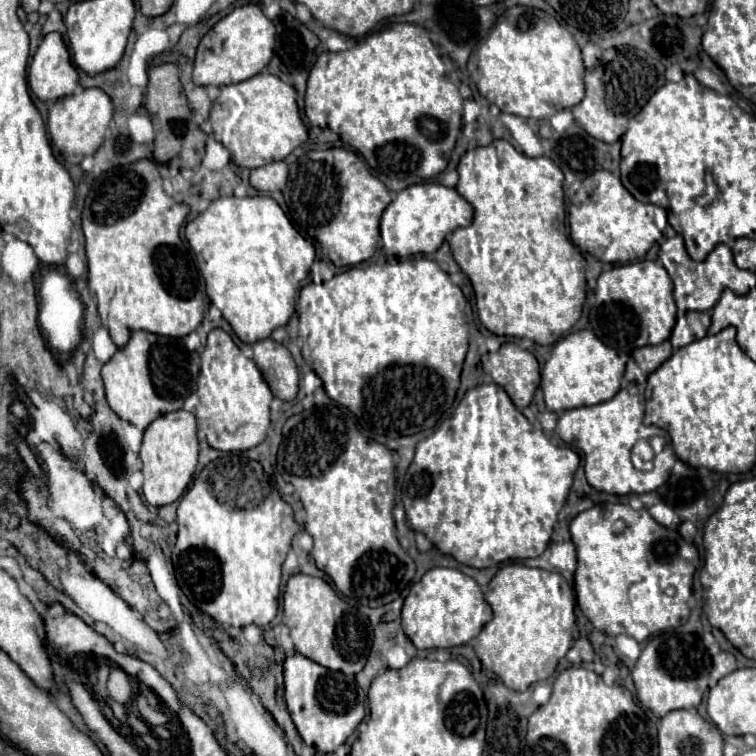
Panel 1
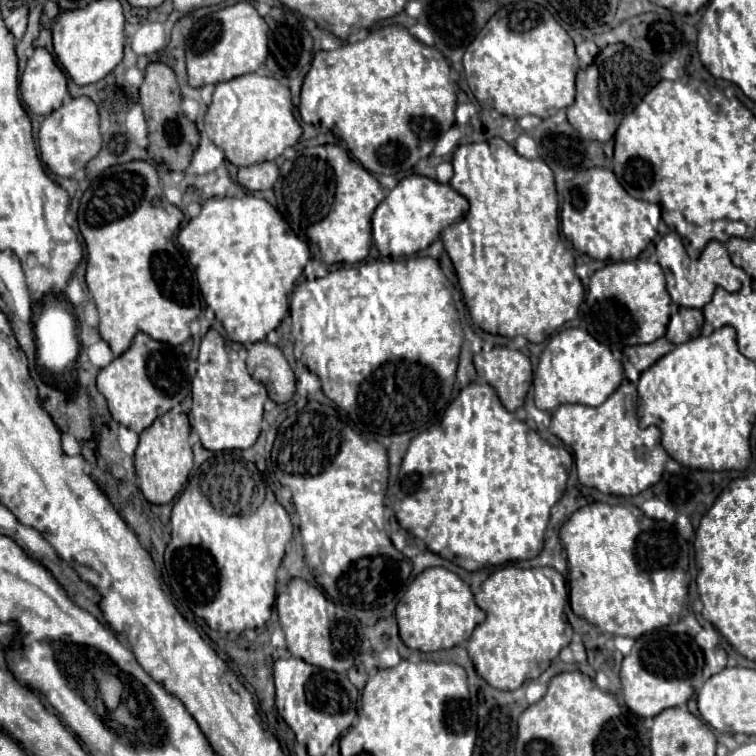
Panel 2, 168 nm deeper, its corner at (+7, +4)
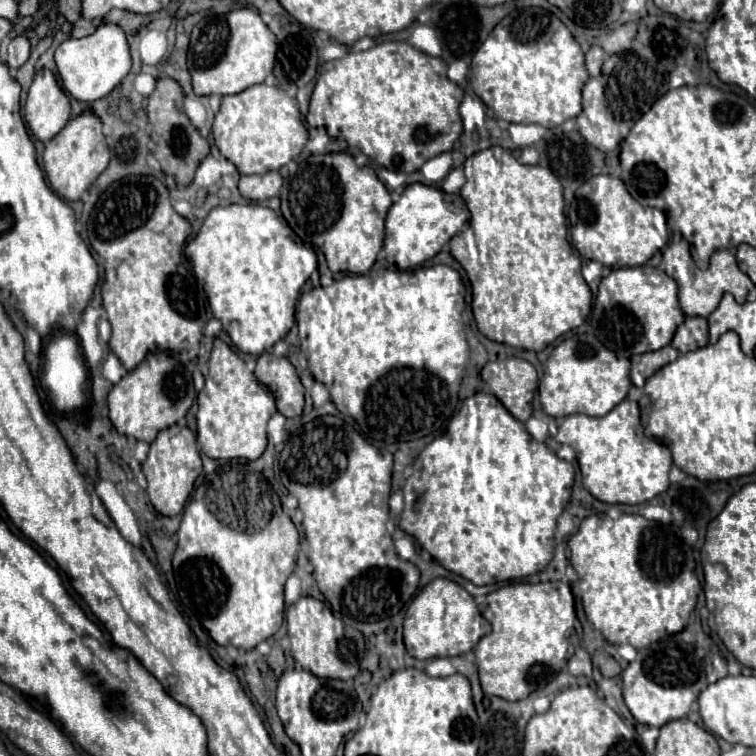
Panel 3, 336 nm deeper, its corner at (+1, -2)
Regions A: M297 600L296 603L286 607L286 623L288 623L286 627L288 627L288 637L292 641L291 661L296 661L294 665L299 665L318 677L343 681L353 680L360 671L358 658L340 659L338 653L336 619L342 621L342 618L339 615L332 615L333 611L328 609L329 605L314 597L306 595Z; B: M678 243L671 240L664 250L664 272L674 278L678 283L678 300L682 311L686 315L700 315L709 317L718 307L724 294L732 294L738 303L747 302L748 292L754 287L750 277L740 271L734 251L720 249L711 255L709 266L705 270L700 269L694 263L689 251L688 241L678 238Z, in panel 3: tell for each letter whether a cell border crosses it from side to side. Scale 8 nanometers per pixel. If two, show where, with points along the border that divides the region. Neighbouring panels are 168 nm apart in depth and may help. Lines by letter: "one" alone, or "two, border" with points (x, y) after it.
A: one
B: one

